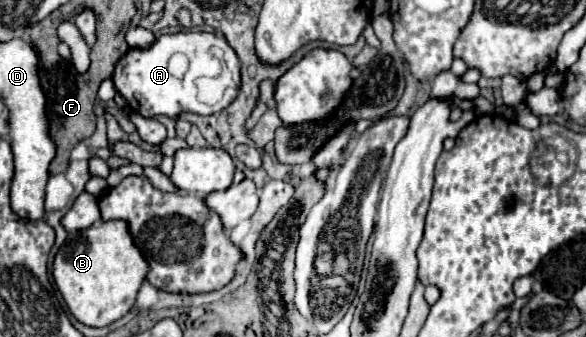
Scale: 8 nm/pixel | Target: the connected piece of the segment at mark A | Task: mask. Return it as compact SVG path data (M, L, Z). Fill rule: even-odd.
M176 33L176 35L158 37L154 45L150 45L148 49L128 51L118 61L116 75L112 77L112 81L116 81L116 89L130 103L130 109L142 117L160 117L160 115L178 117L180 113L186 113L186 111L192 111L198 115L212 115L228 107L238 95L240 69L238 69L238 57L226 39L220 39L214 33ZM212 49L216 49L218 55L210 55Z

